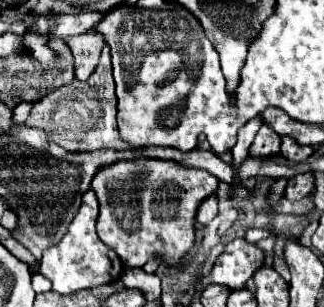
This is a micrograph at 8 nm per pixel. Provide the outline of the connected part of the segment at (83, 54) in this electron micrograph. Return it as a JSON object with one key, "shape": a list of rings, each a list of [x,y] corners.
{"shape":[[[88,31],[88,33],[76,35],[76,37],[68,37],[66,43],[74,55],[74,77],[78,81],[86,81],[98,65],[100,51],[104,47],[102,37]]]}

